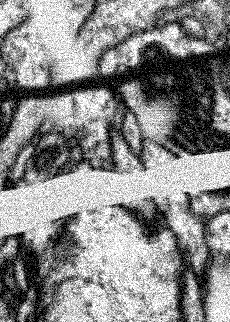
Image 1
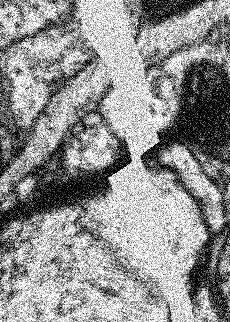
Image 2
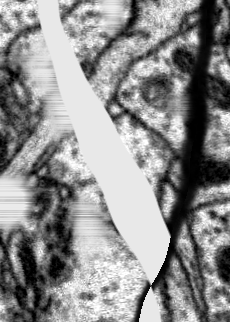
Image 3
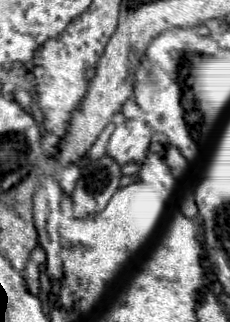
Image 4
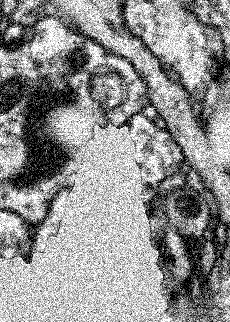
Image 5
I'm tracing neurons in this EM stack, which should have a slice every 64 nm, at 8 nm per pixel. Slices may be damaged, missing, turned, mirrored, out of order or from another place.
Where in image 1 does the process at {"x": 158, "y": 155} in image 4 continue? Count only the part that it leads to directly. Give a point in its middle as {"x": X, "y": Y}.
{"x": 128, "y": 168}

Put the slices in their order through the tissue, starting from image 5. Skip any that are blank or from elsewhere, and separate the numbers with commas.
5, 3, 1, 2, 4

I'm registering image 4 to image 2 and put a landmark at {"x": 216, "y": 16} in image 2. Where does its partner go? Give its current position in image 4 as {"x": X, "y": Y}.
{"x": 199, "y": 13}

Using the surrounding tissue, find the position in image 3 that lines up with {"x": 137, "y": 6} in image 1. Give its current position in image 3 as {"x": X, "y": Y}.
{"x": 169, "y": 13}

